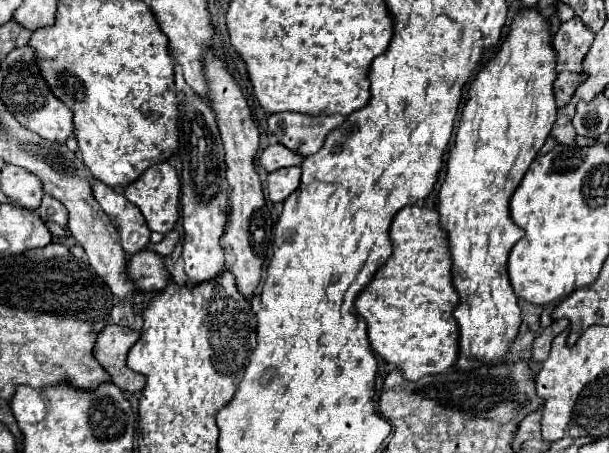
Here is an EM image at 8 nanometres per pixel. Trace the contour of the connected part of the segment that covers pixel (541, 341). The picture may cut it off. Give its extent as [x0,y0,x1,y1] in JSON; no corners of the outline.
[531,320,569,362]

